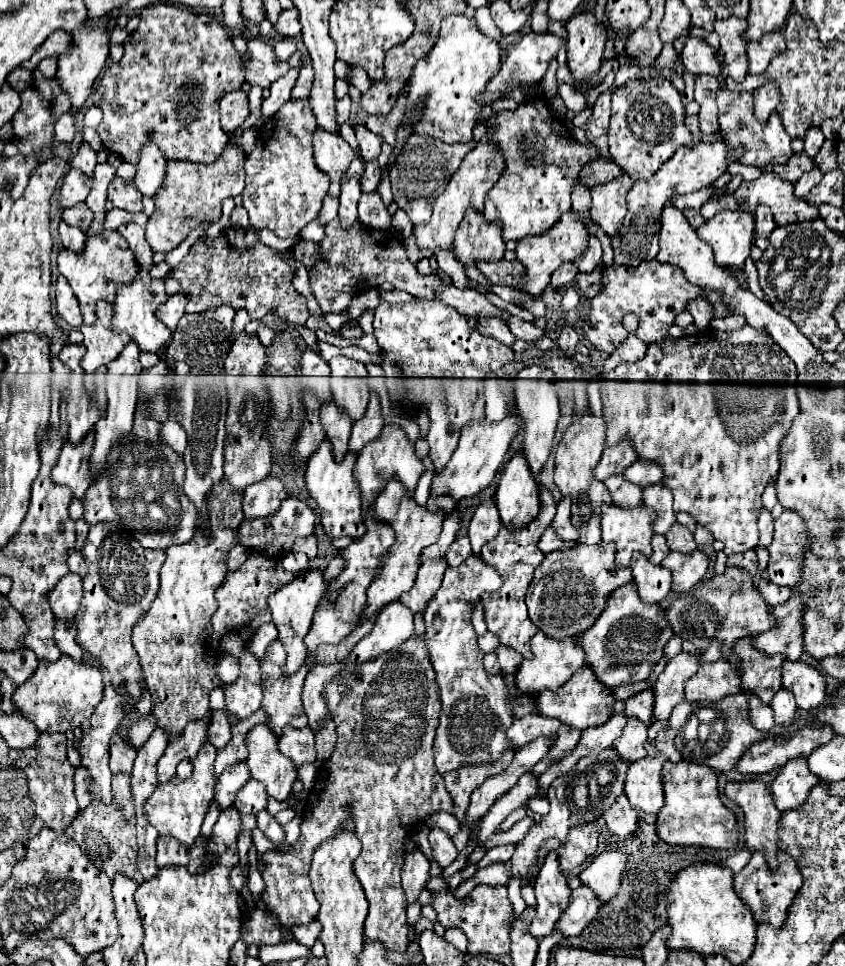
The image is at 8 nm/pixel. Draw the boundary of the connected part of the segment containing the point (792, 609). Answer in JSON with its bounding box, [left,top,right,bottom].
[753,593,805,661]

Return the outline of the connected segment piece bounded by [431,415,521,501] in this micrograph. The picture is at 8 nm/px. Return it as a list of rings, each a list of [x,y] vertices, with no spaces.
[[[509,415],[497,423],[471,421],[469,425],[465,425],[461,429],[459,445],[457,445],[455,453],[451,455],[447,467],[439,473],[439,477],[433,477],[431,493],[437,493],[437,495],[447,493],[447,495],[453,495],[455,501],[459,501],[463,497],[473,497],[479,491],[483,491],[485,487],[489,487],[489,483],[493,481],[499,465],[503,463],[503,457],[509,449],[509,443],[519,427],[521,427],[519,415]]]

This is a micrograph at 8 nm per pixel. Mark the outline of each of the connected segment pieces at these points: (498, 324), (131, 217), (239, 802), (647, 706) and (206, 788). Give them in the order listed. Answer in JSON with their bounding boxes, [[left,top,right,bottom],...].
[[477,317,515,347],[103,207,147,229],[233,779,267,813],[625,689,655,723],[143,745,217,845]]

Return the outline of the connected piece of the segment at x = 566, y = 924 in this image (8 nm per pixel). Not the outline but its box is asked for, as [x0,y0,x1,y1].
[557,885,601,937]

